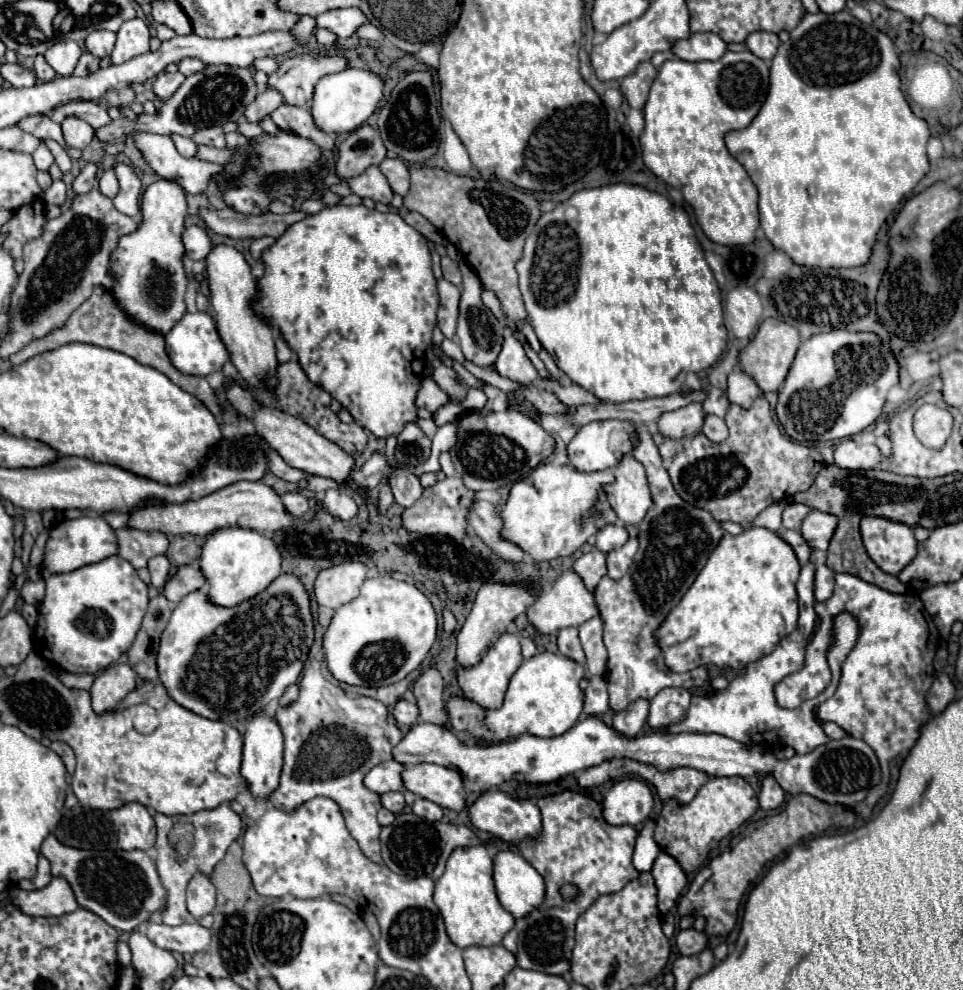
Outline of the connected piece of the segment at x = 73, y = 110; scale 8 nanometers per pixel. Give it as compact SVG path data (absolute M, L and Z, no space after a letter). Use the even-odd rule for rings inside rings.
M70 101L66 105L58 105L56 109L52 109L46 115L54 123L62 123L64 117L78 117L78 119L84 119L86 123L90 123L94 129L100 129L112 121L108 111L94 101Z

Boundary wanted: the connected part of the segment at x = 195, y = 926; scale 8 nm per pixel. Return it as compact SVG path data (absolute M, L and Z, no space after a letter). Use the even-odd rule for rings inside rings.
M150 923L146 929L146 937L158 945L160 949L172 953L200 953L210 945L210 931L204 929L200 923L184 923L178 927L168 927L164 923Z

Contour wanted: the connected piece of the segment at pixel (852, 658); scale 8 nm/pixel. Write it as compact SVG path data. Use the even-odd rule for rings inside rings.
M836 573L834 595L828 601L816 603L818 625L806 647L806 655L824 655L830 617L840 611L850 611L860 623L860 637L842 665L842 677L836 693L818 707L818 717L822 721L834 721L850 737L866 741L880 765L882 765L882 785L872 789L868 799L854 807L862 817L870 815L874 803L886 793L890 779L890 761L914 747L920 737L920 729L932 719L924 697L932 685L934 675L934 651L938 647L938 633L928 617L922 601L914 595L894 595L876 585L862 581L850 573ZM900 627L900 629L898 629ZM924 635L924 653L922 653ZM936 635L936 643L934 643Z

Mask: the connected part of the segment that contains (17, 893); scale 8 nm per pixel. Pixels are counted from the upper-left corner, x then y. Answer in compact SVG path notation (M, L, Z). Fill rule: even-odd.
M54 877L44 889L36 891L12 887L8 897L24 915L30 917L60 917L78 909L76 897L72 897L72 889L68 889L68 883L62 877Z

